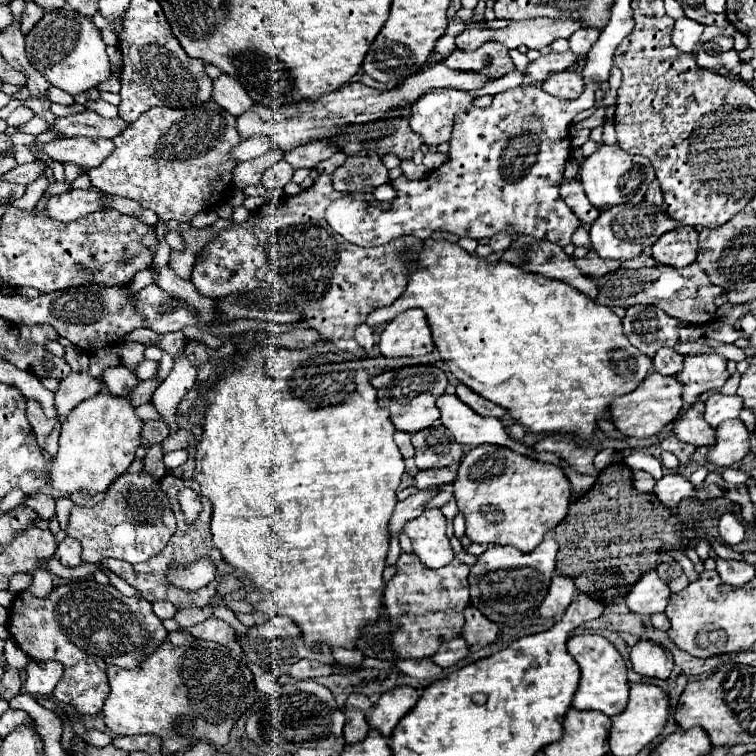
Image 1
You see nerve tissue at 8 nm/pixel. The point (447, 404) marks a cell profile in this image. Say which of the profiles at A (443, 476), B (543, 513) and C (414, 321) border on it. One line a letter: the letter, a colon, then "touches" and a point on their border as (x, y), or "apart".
A: apart
B: touches (503, 446)
C: apart

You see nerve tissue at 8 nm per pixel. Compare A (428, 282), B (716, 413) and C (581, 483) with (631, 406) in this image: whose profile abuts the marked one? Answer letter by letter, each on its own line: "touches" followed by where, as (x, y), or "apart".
A: touches (627, 393)
B: apart
C: apart

